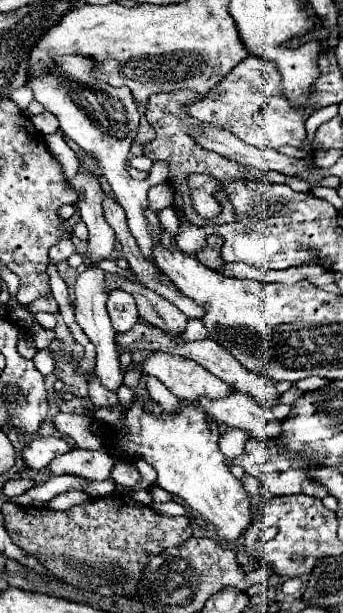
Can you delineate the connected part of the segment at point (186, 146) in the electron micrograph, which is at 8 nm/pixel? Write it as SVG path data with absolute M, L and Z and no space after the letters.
M178 90L178 92L172 92L172 94L154 94L150 96L148 104L146 104L146 118L148 122L152 124L152 128L156 130L156 136L150 144L144 146L144 154L156 162L156 160L166 160L170 162L170 168L172 168L172 174L170 174L170 180L174 180L174 184L178 186L178 192L184 196L184 208L186 208L186 218L196 224L196 226L204 226L204 224L228 224L228 222L234 222L234 208L228 200L228 196L220 190L220 192L214 192L214 194L222 194L222 212L210 220L202 218L194 208L192 208L192 198L190 198L190 188L188 188L188 178L190 174L210 174L218 180L244 180L246 178L246 168L242 164L236 164L224 156L218 156L216 152L208 152L208 150L202 150L188 134L188 126L192 124L200 124L198 120L190 118L186 114L186 106L192 104L194 100L198 98L204 98L202 94L196 94L192 90Z

